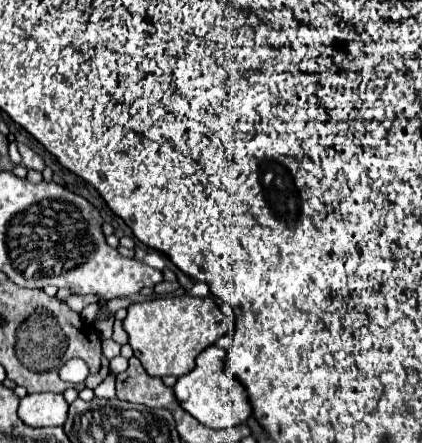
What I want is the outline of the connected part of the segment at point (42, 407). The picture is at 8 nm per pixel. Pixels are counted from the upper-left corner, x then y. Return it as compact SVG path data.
M35 393L21 399L17 413L25 425L53 427L65 423L67 407L61 393Z

